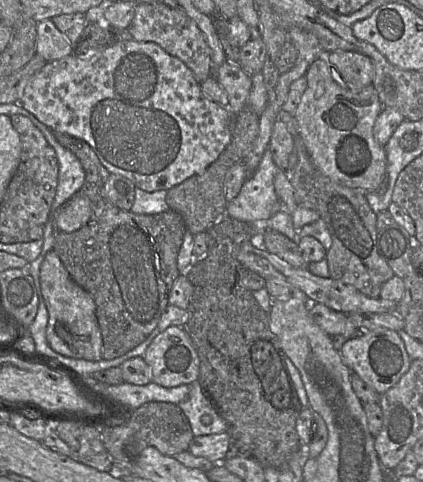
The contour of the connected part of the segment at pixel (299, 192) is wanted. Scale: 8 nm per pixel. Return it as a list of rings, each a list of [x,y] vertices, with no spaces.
[[[280,110],[277,121],[286,125],[294,139],[296,164],[290,172],[290,183],[295,201],[298,206],[317,211],[331,237],[331,247],[326,254],[329,277],[353,286],[369,298],[379,298],[382,286],[395,274],[379,253],[376,213],[369,205],[366,193],[337,183],[317,169],[298,134],[293,114]]]

